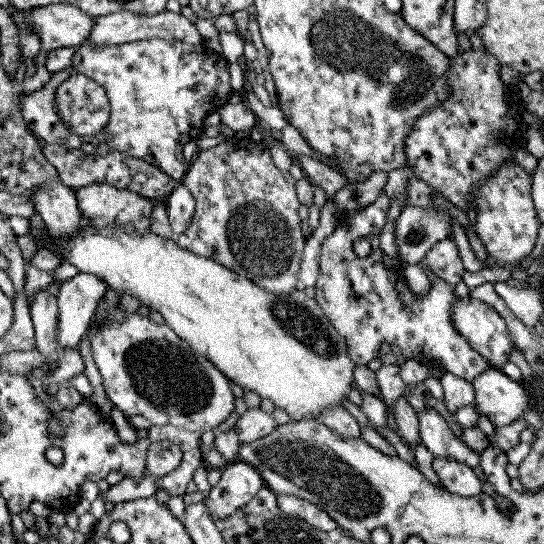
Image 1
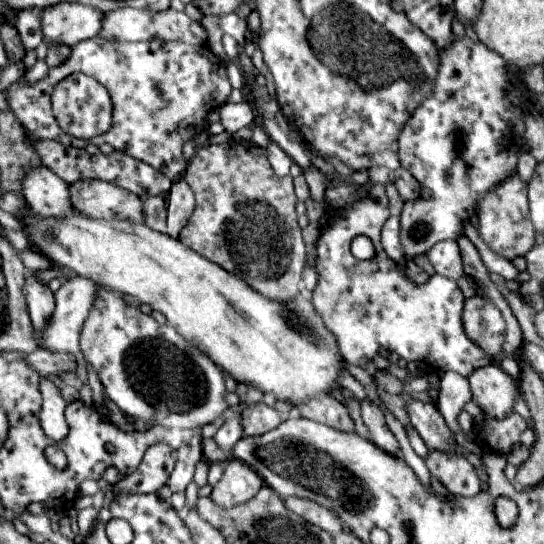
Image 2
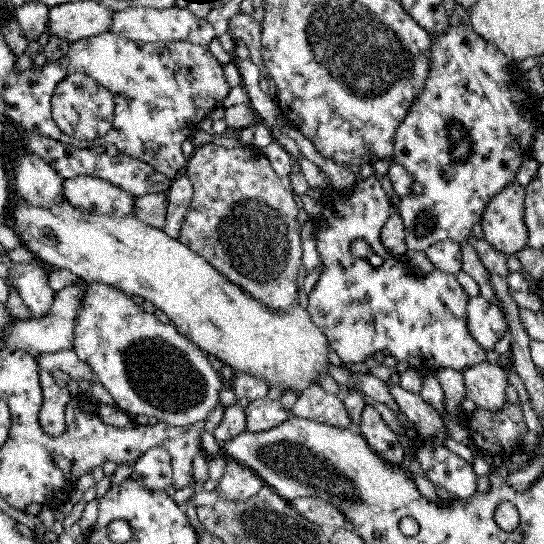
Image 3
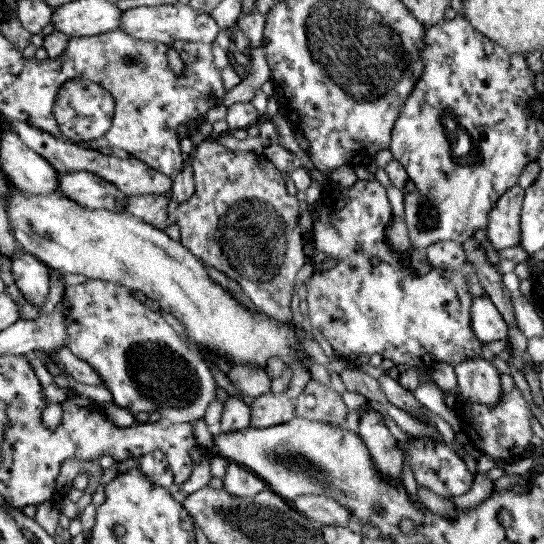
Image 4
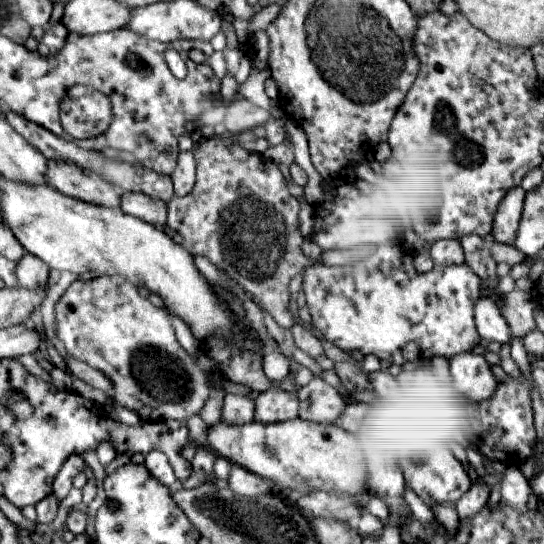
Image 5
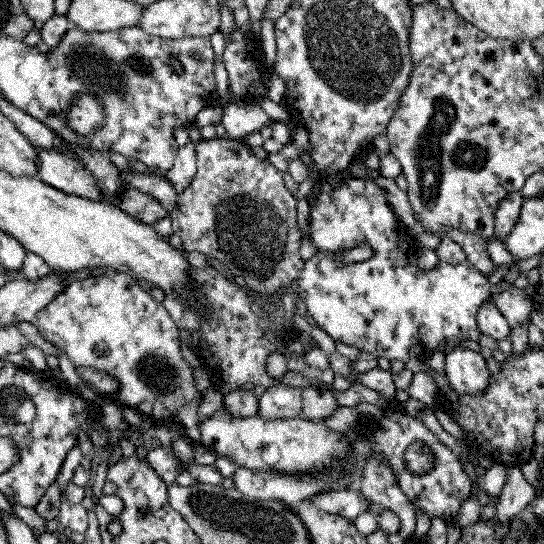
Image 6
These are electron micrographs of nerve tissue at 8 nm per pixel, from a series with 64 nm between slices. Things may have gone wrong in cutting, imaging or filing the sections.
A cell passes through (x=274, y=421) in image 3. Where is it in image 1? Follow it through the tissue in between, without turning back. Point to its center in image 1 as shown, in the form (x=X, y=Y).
(x=257, y=423)

